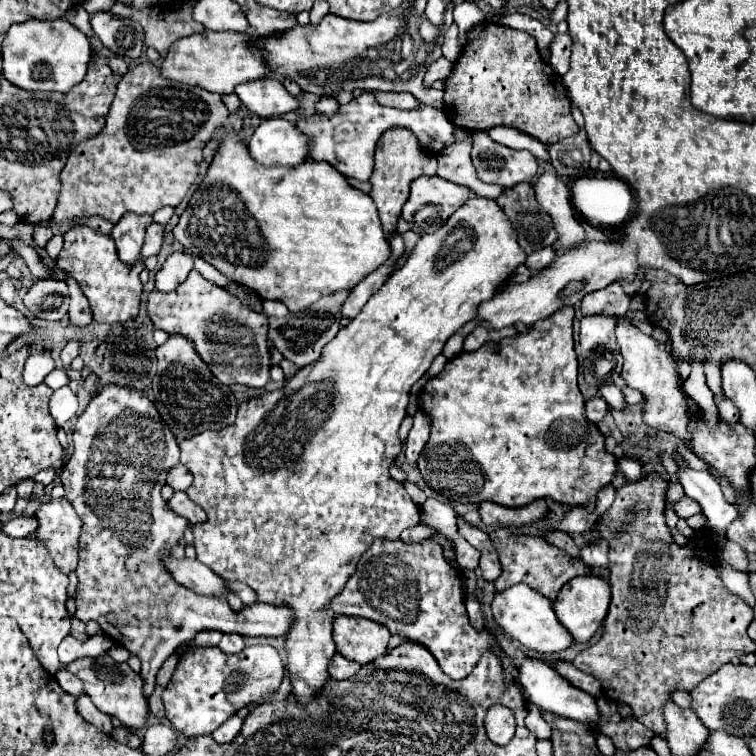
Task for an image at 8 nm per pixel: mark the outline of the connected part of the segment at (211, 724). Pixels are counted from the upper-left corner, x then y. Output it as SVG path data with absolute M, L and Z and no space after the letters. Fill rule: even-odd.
M271 645L245 647L239 655L225 655L219 647L197 647L179 657L177 669L163 691L163 703L173 727L187 737L211 735L229 715L241 707L267 701L281 685L285 667Z

